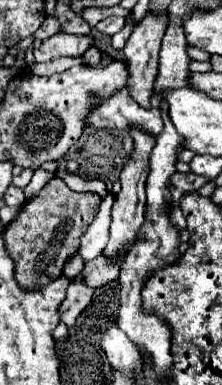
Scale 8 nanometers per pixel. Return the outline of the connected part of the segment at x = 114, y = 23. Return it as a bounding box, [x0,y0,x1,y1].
[95,17,125,35]

